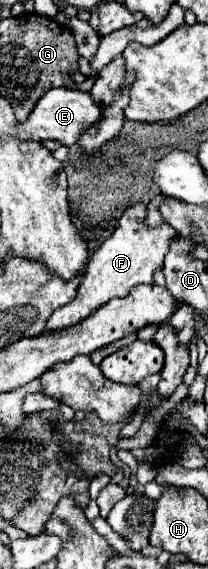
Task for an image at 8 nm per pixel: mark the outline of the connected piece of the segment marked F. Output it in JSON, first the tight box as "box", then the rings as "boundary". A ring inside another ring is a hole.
{"box":[45,203,177,331],"boundary":[[[137,203],[123,213],[113,235],[105,243],[101,243],[97,251],[91,253],[77,297],[69,305],[53,311],[49,323],[45,325],[45,331],[61,331],[71,325],[77,325],[83,319],[87,319],[91,313],[95,313],[99,307],[103,307],[107,301],[111,301],[113,297],[129,295],[129,291],[139,283],[153,283],[153,273],[155,269],[163,267],[163,257],[169,251],[169,243],[177,235],[177,231],[167,223],[163,223],[157,229],[145,227],[143,225],[145,213],[147,209],[143,203]]]}

